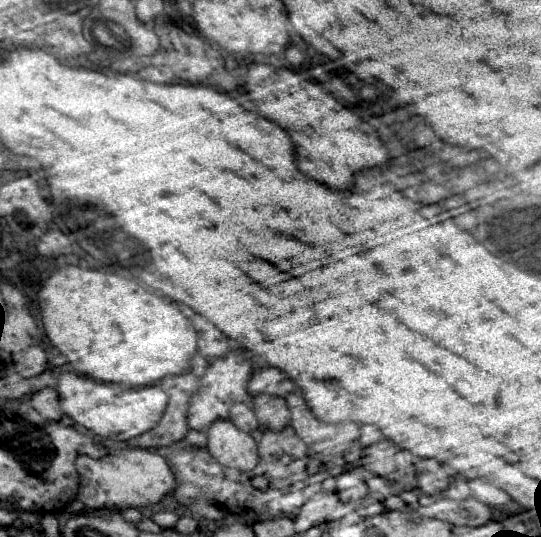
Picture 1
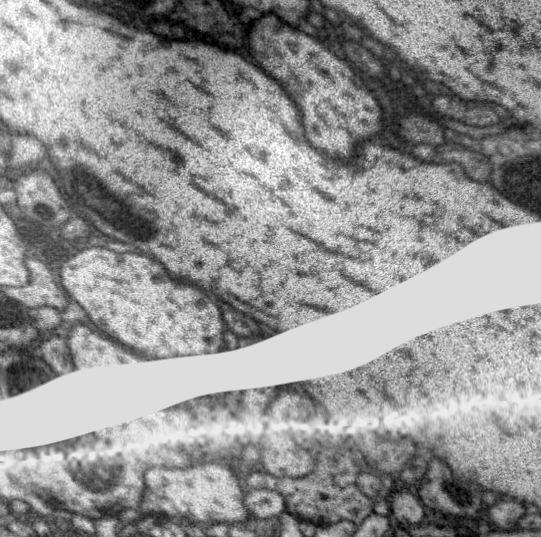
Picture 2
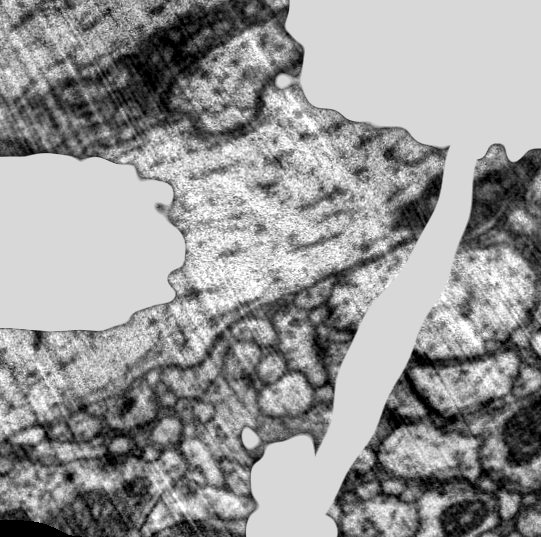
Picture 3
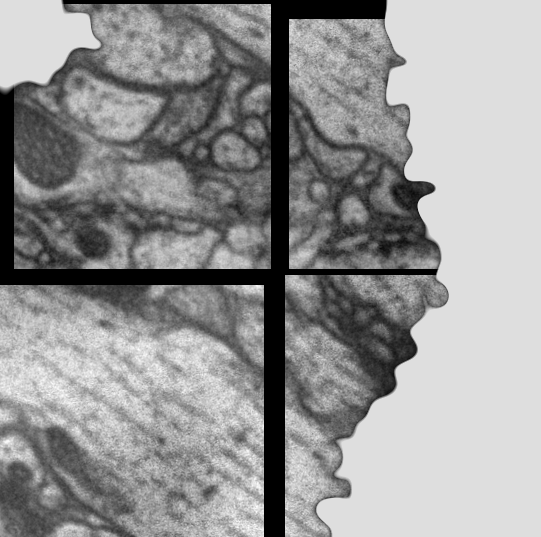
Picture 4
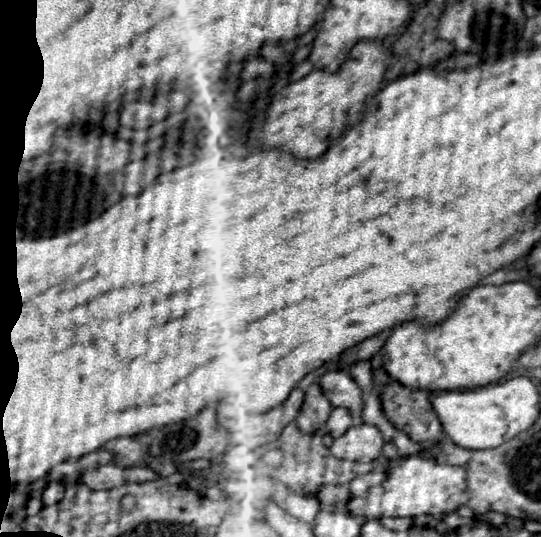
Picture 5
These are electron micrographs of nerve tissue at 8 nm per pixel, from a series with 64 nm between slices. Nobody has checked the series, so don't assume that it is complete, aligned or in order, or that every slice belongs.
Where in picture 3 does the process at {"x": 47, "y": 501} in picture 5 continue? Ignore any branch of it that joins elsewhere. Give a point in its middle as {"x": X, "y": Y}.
{"x": 2, "y": 466}

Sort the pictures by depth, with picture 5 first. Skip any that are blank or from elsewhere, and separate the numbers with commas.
5, 4, 2, 3, 1

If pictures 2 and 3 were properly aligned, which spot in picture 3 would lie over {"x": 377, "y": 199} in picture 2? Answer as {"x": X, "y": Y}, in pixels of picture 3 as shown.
{"x": 179, "y": 167}

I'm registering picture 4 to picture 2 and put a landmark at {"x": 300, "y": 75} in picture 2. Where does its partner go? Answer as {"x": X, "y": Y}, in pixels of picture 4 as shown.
{"x": 308, "y": 359}

